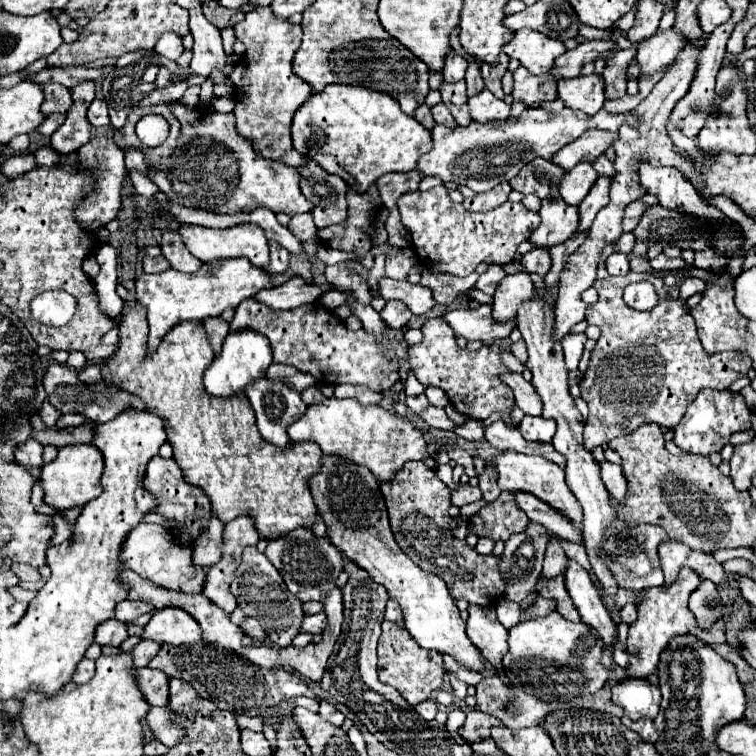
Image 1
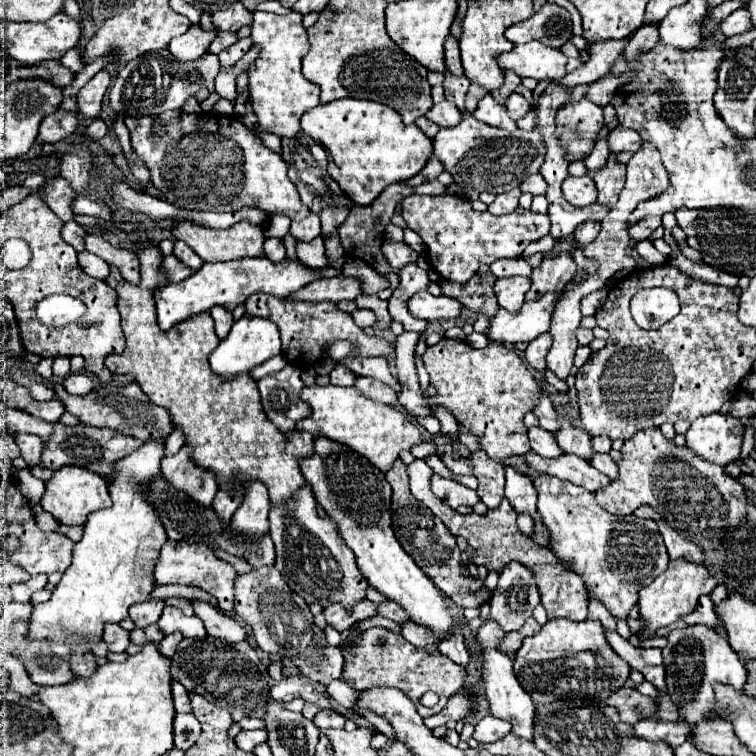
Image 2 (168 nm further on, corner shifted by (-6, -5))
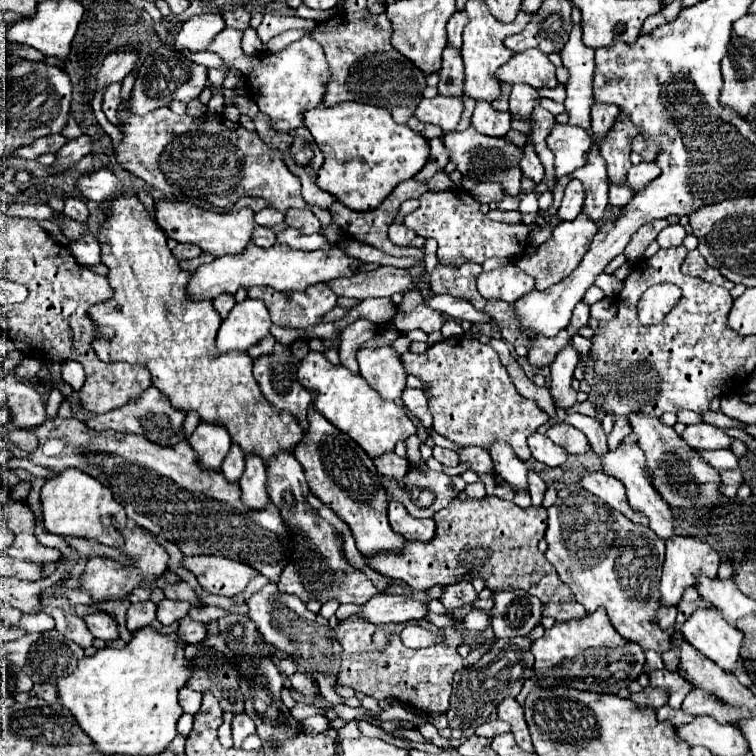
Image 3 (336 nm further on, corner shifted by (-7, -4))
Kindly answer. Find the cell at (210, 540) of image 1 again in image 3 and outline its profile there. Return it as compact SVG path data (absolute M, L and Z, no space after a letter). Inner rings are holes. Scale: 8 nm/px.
M232 443L230 453L222 463L222 473L228 481L238 481L242 477L242 471L244 471L244 453L236 443Z

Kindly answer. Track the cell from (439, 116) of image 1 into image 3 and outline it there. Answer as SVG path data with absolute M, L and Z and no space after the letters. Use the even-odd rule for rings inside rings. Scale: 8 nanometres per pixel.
M436 95L434 99L422 99L416 107L414 117L418 117L422 123L438 125L444 133L450 133L458 127L460 115L462 115L462 99Z

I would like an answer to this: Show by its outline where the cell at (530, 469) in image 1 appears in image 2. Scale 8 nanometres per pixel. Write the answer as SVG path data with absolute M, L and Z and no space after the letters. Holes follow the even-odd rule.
M549 474L535 476L533 486L539 494L537 510L549 528L553 552L573 562L587 590L591 590L613 616L627 618L631 606L639 600L639 590L659 576L670 561L657 524L649 518L635 518L633 514L617 518L605 512L591 492Z

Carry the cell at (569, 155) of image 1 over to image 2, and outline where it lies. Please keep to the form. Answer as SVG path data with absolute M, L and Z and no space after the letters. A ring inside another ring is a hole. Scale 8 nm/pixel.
M617 126L615 130L611 130L611 134L607 136L607 144L611 152L635 152L641 146L641 136L631 130L631 128L623 128Z

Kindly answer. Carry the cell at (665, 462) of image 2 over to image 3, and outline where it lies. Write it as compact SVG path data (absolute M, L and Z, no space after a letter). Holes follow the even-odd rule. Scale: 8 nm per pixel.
M632 415L628 419L632 421L632 429L638 435L638 445L646 455L646 465L652 475L654 489L662 495L662 499L670 507L696 509L696 507L710 507L710 503L720 503L722 495L718 491L720 485L718 471L710 467L706 461L702 461L698 453L690 449L672 427L664 425L658 417Z

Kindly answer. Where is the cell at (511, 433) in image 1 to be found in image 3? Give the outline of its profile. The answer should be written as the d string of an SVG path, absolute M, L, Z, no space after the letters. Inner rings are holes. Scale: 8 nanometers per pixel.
M596 471L596 473L588 473L580 479L580 485L594 493L596 497L600 497L604 503L612 505L616 511L620 511L624 517L630 517L630 521L634 523L640 523L640 525L648 525L648 517L644 517L642 513L636 513L630 505L628 505L628 499L626 499L626 491L624 491L624 485L602 473L602 471Z

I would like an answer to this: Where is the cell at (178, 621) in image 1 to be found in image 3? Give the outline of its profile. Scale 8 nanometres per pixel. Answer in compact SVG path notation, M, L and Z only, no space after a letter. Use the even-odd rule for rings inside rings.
M162 599L158 603L158 615L156 619L162 623L162 625L170 625L172 621L176 619L182 619L188 611L190 611L192 605L184 603L184 601L170 601L170 599Z

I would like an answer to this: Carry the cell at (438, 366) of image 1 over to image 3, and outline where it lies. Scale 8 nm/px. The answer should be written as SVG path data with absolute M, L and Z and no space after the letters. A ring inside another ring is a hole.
M466 335L450 337L436 345L430 345L424 353L404 353L402 363L408 375L416 375L424 383L424 393L434 415L432 429L462 445L478 445L490 449L496 439L512 445L522 461L532 457L526 439L548 421L548 415L518 395L506 367L500 363L498 353L476 339Z

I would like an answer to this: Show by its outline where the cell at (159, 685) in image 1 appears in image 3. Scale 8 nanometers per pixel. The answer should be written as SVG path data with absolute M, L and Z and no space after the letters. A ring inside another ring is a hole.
M182 687L180 689L180 705L184 709L184 713L192 713L196 715L200 709L200 701L202 701L202 693L190 689L190 687Z

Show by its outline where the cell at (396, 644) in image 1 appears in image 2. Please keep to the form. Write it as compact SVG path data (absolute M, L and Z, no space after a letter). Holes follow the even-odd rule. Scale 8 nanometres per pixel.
M369 628L359 638L355 650L351 654L347 654L343 650L343 656L345 656L345 668L343 668L341 676L347 682L351 682L351 686L355 690L367 690L371 686L399 688L417 704L417 712L423 718L441 712L443 706L447 704L447 700L463 686L463 678L465 678L465 668L463 666L451 662L447 656L419 654L419 648L415 648L405 638L393 634L385 628ZM429 690L439 696L439 702L433 708L427 708L419 702L419 698Z

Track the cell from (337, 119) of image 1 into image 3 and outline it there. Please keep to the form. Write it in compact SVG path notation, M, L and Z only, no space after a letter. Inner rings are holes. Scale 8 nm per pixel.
M366 103L310 109L304 115L304 127L314 135L314 141L324 153L324 165L318 171L316 185L352 211L378 207L398 183L412 179L426 165L430 153L428 141L422 135L408 125L394 123L386 109Z

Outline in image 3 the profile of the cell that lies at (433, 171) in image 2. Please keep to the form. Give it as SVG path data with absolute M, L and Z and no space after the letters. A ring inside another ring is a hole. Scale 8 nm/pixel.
M440 137L430 139L428 145L430 145L430 159L428 159L428 163L414 175L414 179L416 179L416 181L422 181L422 183L428 181L434 173L444 171L446 163L448 163L448 149L444 149L444 143L442 143Z

